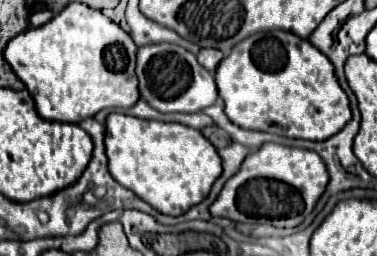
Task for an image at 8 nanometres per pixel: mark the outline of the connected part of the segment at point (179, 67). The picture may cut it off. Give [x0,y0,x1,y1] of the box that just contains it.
[136,43,218,113]

